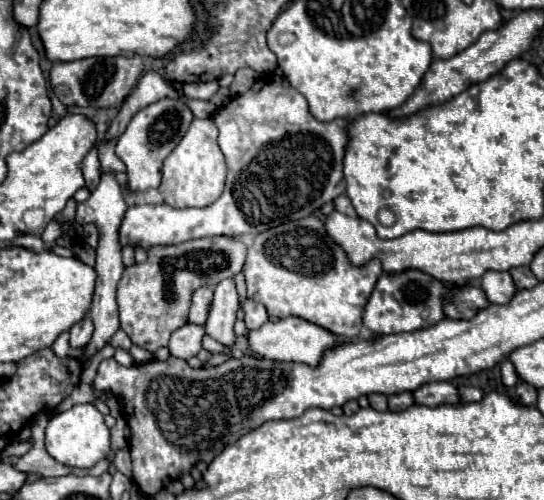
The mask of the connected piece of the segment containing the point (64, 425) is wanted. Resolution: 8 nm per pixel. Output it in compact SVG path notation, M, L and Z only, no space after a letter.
M76 404L70 410L50 418L46 426L46 452L64 466L88 470L112 452L110 428L104 424L104 416L96 410L94 404Z

